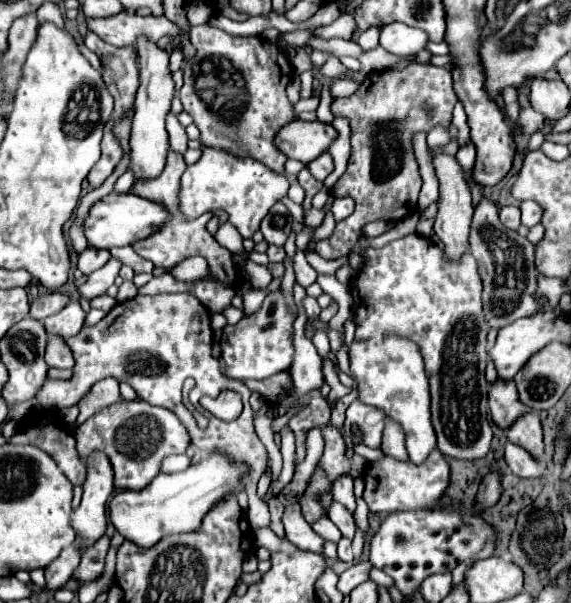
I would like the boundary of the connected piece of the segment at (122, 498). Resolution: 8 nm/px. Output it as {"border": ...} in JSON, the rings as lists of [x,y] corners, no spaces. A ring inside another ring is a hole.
{"border":[[[211,453],[207,459],[181,473],[159,473],[153,483],[141,491],[117,491],[109,501],[109,519],[125,539],[141,547],[153,547],[165,535],[195,531],[201,525],[205,511],[209,511],[217,499],[243,489],[239,481],[243,471],[243,465],[231,463],[225,455]]]}

